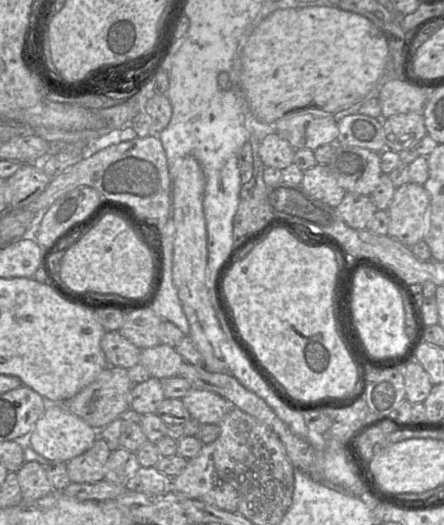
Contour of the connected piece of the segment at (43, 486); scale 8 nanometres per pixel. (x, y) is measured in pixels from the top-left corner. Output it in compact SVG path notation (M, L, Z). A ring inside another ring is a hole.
M24 462L17 471L22 501L34 501L50 494L54 489L44 468L37 462Z

